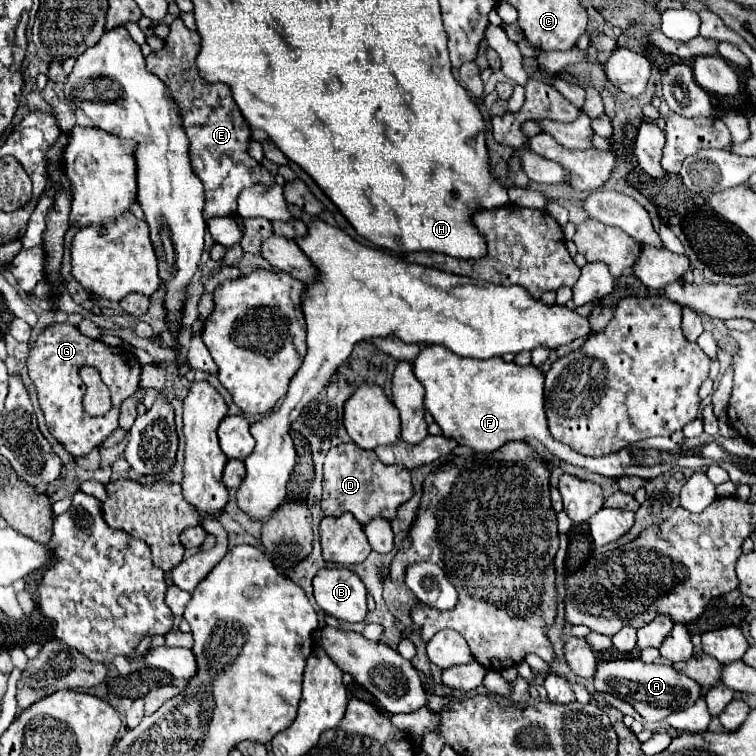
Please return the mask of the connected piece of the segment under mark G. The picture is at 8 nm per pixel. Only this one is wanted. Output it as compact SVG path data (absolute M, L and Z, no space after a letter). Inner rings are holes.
M72 324L48 326L38 336L34 348L30 348L26 364L28 364L30 378L38 390L38 400L48 430L72 456L84 456L90 450L94 450L98 444L102 444L118 428L120 404L140 388L140 362L130 348L122 348L122 346L114 348L100 340L86 338ZM82 366L94 366L100 372L102 382L110 388L112 392L110 412L102 416L90 416L84 410L82 400L86 394L86 384L78 376L78 370Z

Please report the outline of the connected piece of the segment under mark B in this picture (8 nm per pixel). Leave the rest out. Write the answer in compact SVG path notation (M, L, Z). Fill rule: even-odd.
M324 568L314 576L314 598L318 606L346 622L364 622L366 608L366 586L348 568Z

